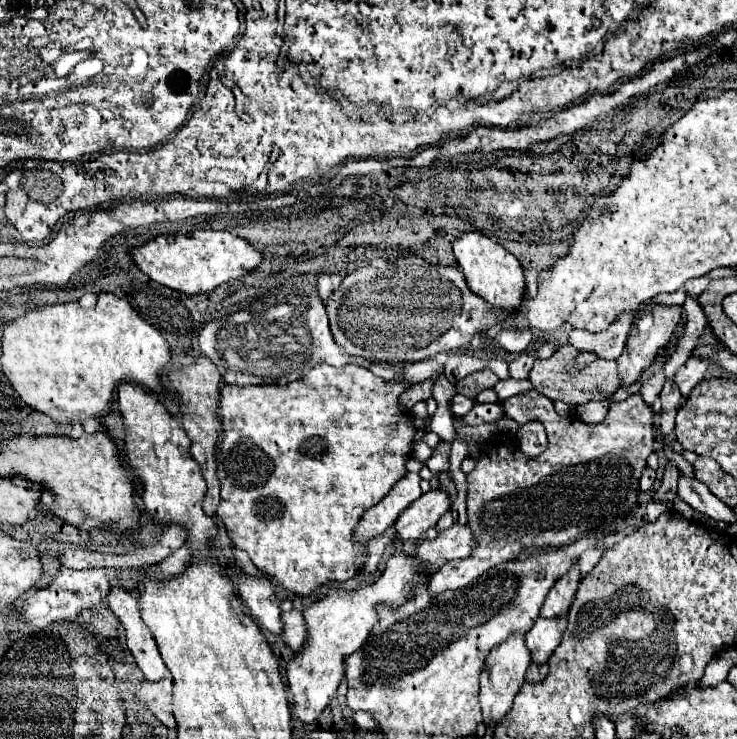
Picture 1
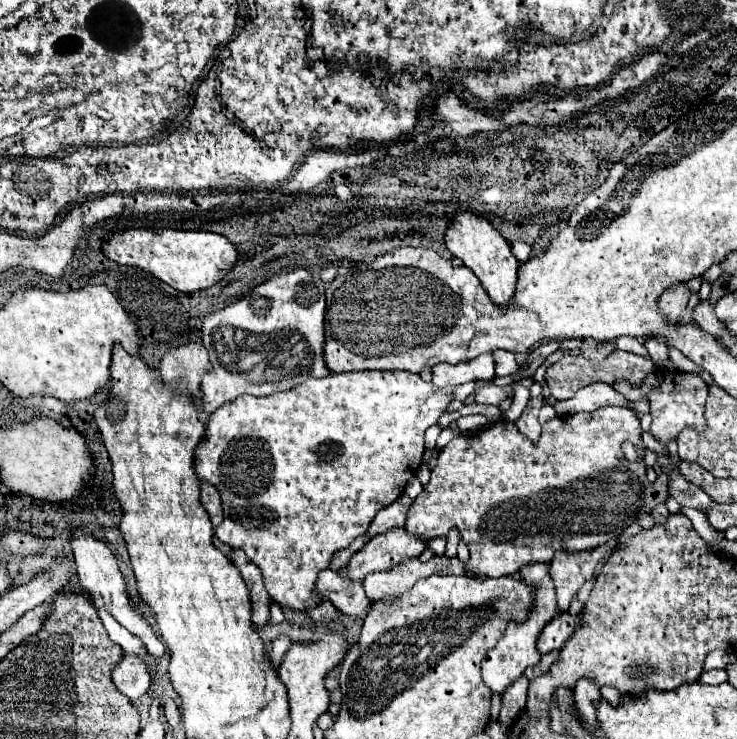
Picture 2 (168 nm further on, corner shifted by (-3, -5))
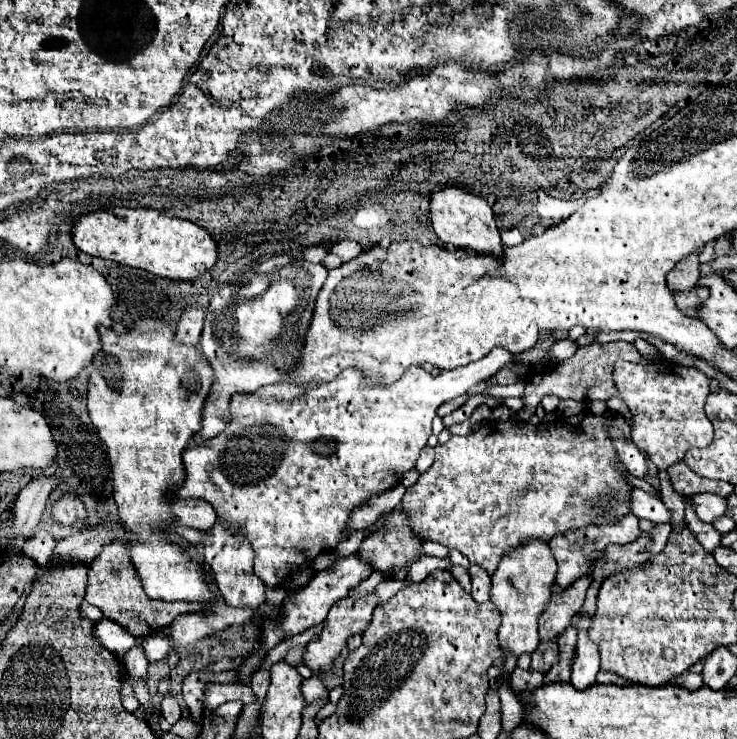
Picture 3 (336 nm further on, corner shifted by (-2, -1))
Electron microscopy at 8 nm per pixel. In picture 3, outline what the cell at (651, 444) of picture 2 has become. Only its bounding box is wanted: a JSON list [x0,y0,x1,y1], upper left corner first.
[607,397,632,425]

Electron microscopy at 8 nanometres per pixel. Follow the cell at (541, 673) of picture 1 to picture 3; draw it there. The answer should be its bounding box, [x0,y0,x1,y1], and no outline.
[531,641,559,673]

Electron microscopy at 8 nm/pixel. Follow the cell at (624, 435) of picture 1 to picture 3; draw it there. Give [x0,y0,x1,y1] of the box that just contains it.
[403,411,633,575]

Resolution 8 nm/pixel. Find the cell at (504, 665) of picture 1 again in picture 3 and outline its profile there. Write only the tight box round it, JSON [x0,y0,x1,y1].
[491,541,557,657]

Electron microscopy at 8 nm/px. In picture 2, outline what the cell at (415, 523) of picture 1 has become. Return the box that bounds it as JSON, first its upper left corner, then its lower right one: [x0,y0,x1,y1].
[340,529,426,581]

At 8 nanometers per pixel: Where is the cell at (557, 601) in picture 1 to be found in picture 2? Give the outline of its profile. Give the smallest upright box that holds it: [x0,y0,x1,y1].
[550,539,616,611]

